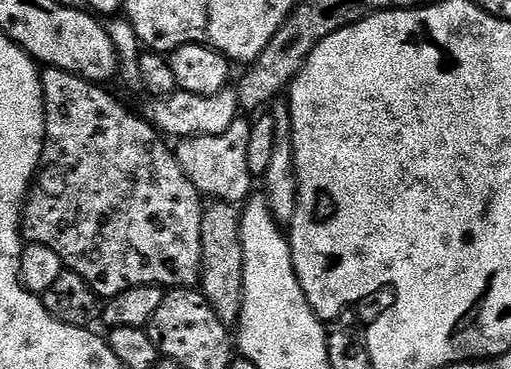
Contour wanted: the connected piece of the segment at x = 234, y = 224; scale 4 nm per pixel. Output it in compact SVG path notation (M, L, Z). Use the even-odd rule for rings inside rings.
M212 201L204 208L202 217L202 261L200 262L199 290L203 291L206 301L218 313L223 323L229 325L239 324L242 313L242 301L244 300L244 254L242 253L242 233L240 232L239 206L230 203Z

